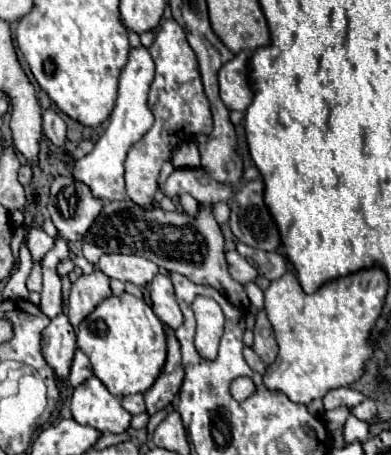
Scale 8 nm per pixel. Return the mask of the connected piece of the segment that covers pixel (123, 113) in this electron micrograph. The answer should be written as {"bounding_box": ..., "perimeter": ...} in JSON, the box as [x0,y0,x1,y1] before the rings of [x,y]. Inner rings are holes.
{"bounding_box":[73,46,155,200],"perimeter":[[[143,46],[133,48],[129,52],[127,66],[123,68],[121,78],[119,78],[119,96],[117,96],[115,108],[109,116],[107,130],[97,140],[95,148],[87,156],[83,156],[75,162],[73,176],[77,180],[81,180],[83,184],[87,184],[89,190],[93,192],[93,196],[97,196],[101,200],[121,200],[123,198],[125,156],[127,156],[129,148],[137,140],[141,140],[141,136],[145,136],[145,132],[149,132],[149,128],[153,126],[153,112],[149,112],[149,106],[147,106],[147,92],[149,92],[149,84],[153,80],[153,72],[155,72],[155,66],[153,66],[149,52]]]}

